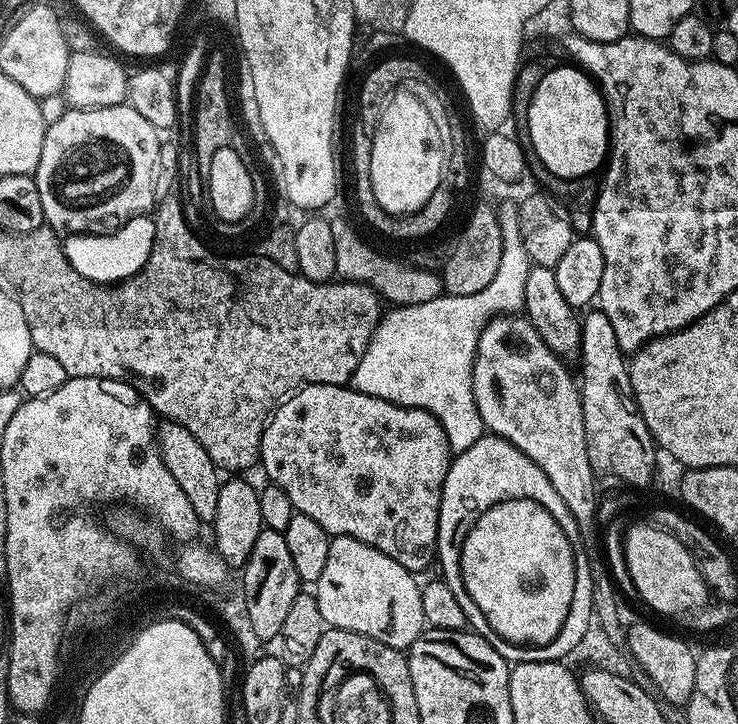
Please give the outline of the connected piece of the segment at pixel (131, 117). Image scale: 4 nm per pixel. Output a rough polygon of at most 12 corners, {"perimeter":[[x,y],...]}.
{"perimeter":[[131,104],[47,125],[34,179],[57,234],[153,211],[158,129]]}

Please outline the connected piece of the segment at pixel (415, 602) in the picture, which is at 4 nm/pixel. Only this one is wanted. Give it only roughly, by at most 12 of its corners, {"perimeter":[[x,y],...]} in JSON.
{"perimeter":[[334,536],[325,625],[407,650],[426,631],[413,573]]}

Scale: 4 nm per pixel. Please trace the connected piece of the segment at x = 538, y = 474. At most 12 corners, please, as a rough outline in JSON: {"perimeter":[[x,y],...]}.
{"perimeter":[[478,437],[448,465],[435,559],[458,606],[474,604],[460,551],[494,505],[548,504],[543,470],[510,441]]}

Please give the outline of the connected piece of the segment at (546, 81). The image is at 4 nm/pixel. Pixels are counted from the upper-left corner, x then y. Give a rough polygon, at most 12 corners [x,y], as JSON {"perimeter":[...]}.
{"perimeter":[[579,67],[545,71],[528,137],[550,174],[592,176],[609,153],[604,97]]}

